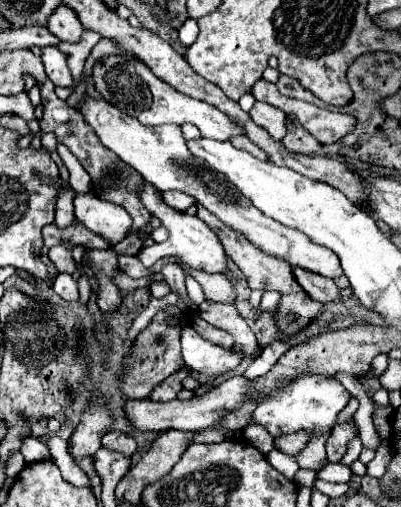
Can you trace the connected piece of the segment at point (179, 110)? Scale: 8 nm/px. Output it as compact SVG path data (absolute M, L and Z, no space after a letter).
M133 62L135 68L137 68L137 74L149 84L151 92L153 92L153 106L149 108L149 112L143 112L139 114L139 122L145 124L145 126L161 126L161 124L185 124L185 122L191 122L195 124L199 130L201 130L201 136L203 138L213 138L213 140L231 140L235 136L241 136L245 132L241 132L241 128L237 128L237 124L233 124L221 110L213 108L211 104L205 104L201 100L193 100L191 96L185 96L181 92L177 92L173 86L165 84L163 80L157 80L157 76L153 72L149 72L149 68L145 64L139 64L139 62Z

